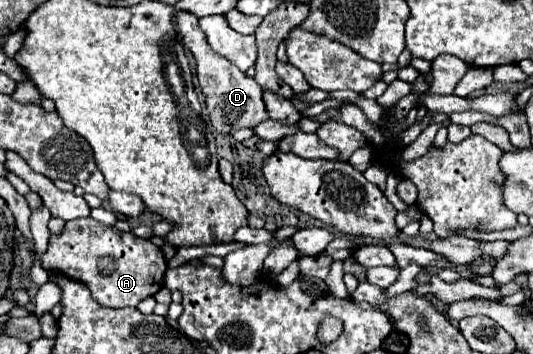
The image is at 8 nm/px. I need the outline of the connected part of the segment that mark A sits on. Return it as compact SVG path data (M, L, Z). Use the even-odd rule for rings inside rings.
M78 218L66 222L62 234L50 236L48 250L42 254L42 268L46 272L56 270L70 280L86 284L94 300L104 306L124 308L138 306L140 300L154 296L164 286L166 260L150 240L102 226L94 218Z

